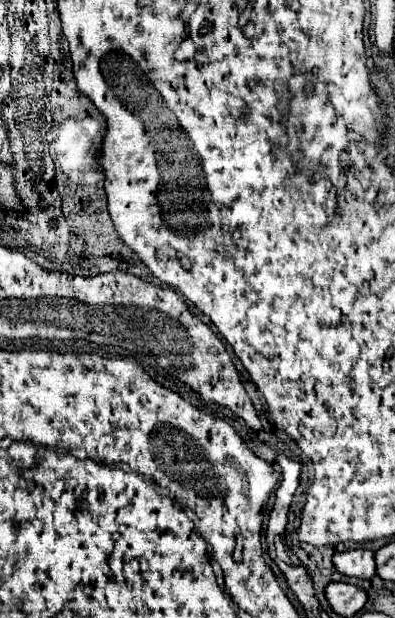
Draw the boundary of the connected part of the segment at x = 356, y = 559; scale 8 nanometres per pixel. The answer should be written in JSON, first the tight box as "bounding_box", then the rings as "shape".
{"bounding_box":[333,549,377,579],"shape":[[[353,549],[353,551],[335,553],[333,563],[339,573],[359,579],[371,579],[377,569],[371,549]]]}

